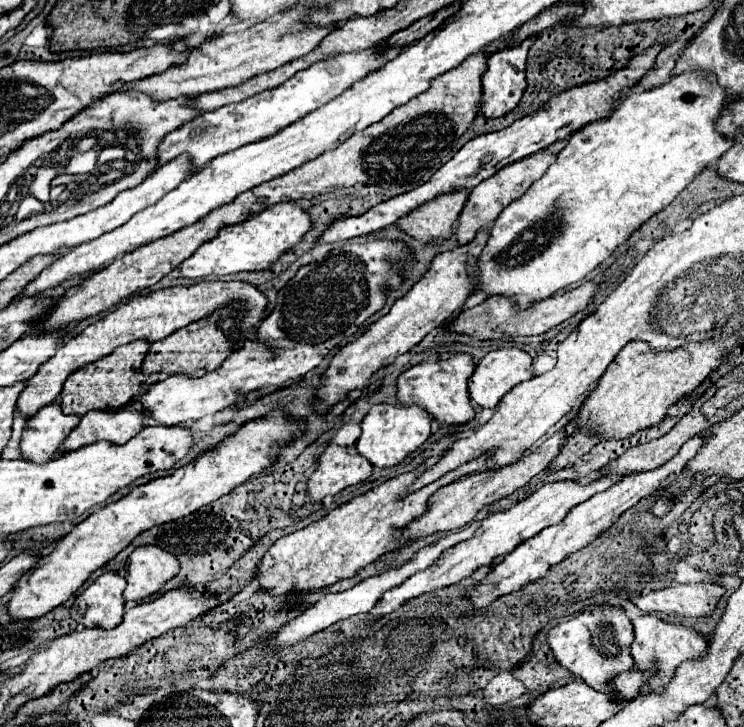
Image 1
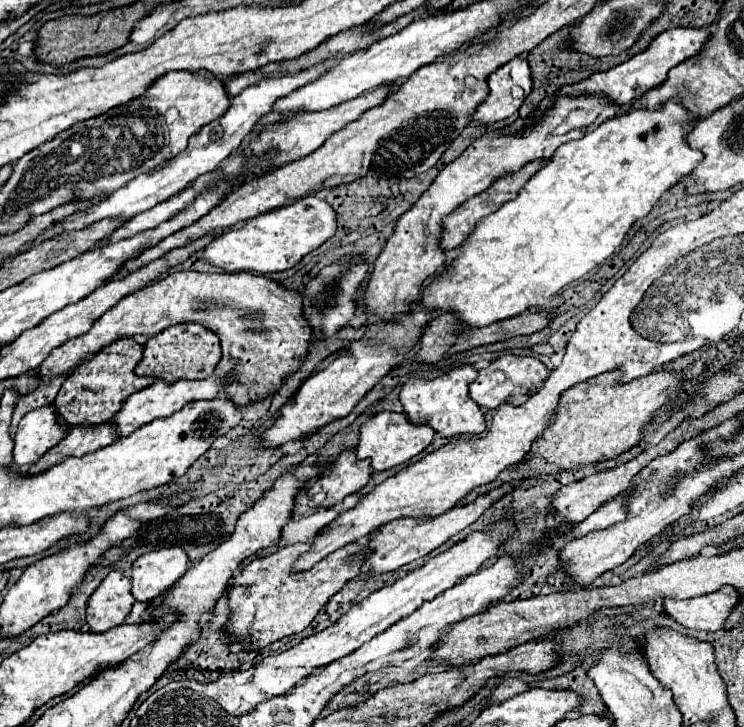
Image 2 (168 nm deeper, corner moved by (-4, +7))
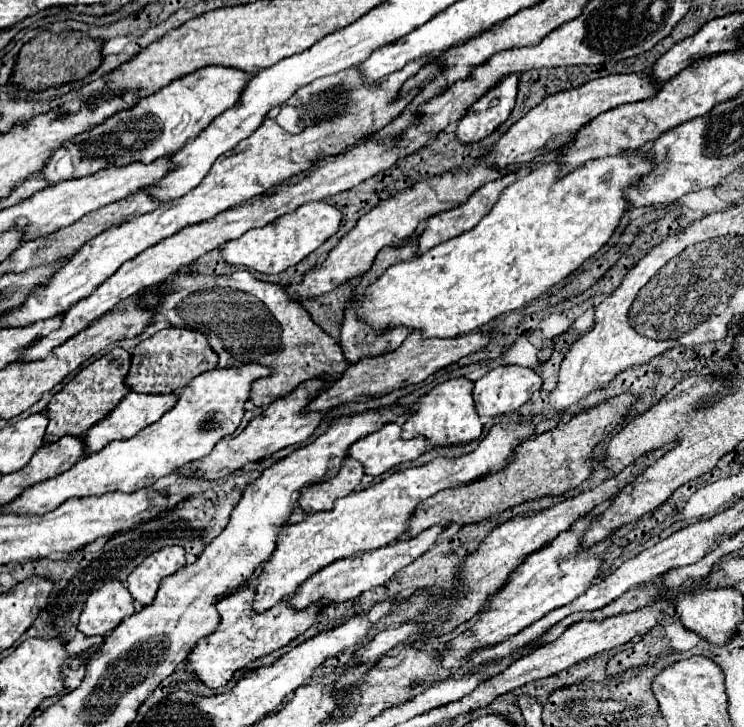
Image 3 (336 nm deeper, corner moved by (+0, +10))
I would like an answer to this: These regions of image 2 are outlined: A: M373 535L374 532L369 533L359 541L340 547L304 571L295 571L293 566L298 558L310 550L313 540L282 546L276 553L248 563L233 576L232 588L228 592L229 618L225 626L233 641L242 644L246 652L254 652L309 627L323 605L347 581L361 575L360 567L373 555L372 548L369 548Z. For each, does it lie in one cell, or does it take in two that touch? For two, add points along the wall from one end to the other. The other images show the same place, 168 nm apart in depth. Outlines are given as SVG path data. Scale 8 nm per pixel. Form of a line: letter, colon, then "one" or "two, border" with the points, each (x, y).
A: one

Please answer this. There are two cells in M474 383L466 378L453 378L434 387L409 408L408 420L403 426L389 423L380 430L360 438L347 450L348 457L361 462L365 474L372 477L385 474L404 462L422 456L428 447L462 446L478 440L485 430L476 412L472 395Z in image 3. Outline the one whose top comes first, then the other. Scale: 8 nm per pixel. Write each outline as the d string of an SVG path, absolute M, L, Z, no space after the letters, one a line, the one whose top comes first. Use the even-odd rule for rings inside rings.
M455 377L438 384L411 405L408 420L401 426L400 437L404 440L425 438L428 447L462 446L462 444L478 440L485 428L475 409L472 395L473 386L473 382L463 377Z
M396 423L381 426L373 434L356 440L347 450L348 457L361 462L366 475L377 477L426 452L428 443L425 438L404 440L400 434L401 427Z

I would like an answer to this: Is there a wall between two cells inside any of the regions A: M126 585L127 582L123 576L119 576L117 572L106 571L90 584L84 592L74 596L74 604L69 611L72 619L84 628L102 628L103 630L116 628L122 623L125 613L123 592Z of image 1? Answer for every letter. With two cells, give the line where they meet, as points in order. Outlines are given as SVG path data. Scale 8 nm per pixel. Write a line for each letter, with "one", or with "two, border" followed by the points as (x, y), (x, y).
A: one

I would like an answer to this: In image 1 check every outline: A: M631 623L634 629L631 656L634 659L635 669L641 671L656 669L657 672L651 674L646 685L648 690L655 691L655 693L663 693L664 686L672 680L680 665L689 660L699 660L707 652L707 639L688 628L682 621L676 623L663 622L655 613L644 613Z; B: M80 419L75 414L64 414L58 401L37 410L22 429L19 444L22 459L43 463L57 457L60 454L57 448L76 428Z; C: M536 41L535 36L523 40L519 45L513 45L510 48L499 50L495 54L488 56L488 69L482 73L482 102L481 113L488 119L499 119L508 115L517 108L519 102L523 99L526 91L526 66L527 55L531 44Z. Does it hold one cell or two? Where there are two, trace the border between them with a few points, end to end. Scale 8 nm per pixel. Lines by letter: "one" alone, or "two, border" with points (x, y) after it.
A: one
B: one
C: one

